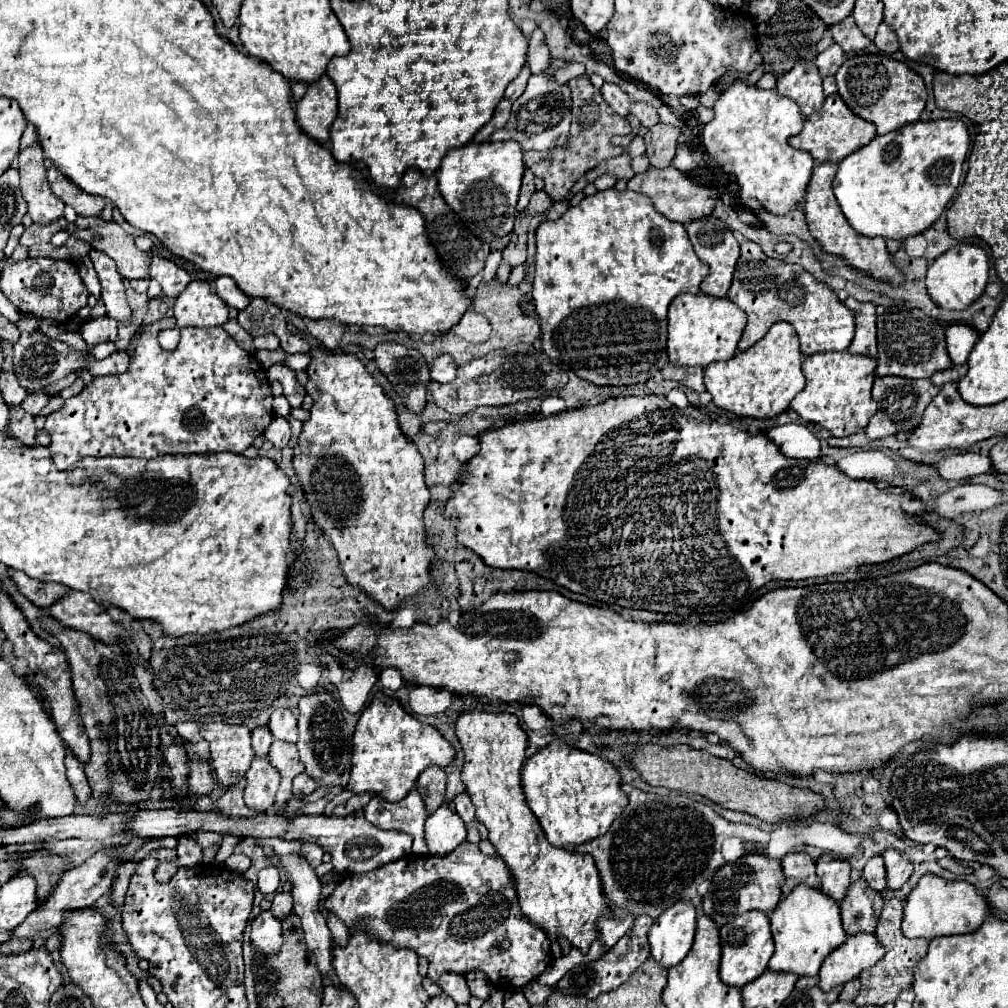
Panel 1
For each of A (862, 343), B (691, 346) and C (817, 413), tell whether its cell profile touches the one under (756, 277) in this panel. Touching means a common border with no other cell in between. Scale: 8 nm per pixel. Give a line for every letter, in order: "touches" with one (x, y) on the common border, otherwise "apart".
A: touches (854, 327)
B: touches (745, 315)
C: touches (825, 352)

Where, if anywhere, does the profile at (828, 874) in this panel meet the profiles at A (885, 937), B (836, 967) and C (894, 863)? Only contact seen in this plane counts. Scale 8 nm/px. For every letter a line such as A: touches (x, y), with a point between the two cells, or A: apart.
A: apart
B: apart
C: apart

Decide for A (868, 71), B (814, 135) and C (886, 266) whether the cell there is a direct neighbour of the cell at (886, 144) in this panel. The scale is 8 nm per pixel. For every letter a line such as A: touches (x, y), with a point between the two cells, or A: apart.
A: touches (898, 128)
B: touches (856, 150)
C: touches (844, 214)

